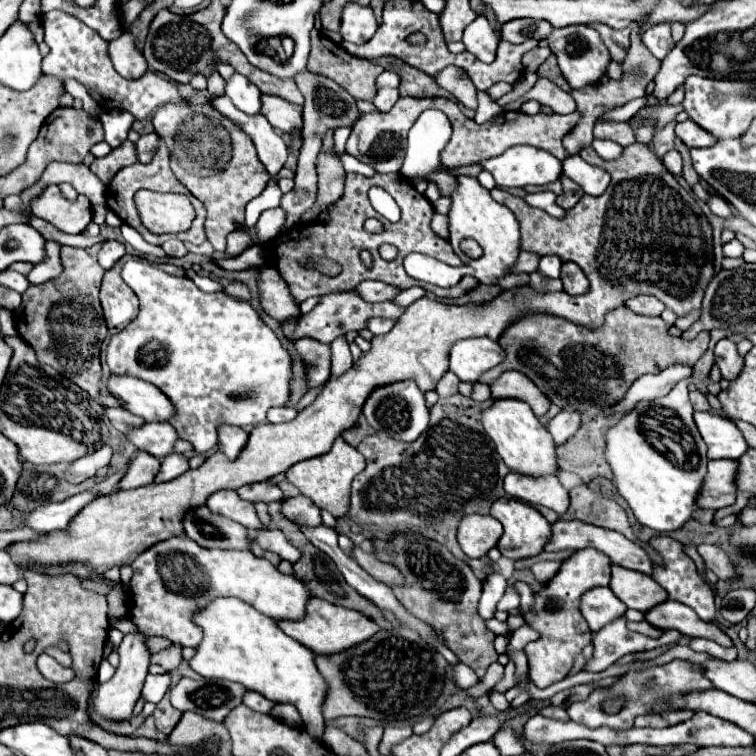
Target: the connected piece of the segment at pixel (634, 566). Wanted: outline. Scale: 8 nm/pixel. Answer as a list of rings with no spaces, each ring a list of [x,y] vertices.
[[[556,521],[552,525],[552,537],[548,539],[544,551],[560,551],[560,549],[584,549],[584,547],[594,547],[594,549],[600,549],[602,553],[606,553],[616,565],[620,567],[626,567],[626,569],[632,569],[632,571],[640,571],[640,573],[646,573],[646,575],[652,575],[652,569],[654,569],[654,563],[650,561],[648,553],[634,541],[626,539],[622,533],[618,531],[610,531],[610,529],[604,529],[604,527],[596,527],[596,525],[588,525],[588,523],[582,523],[582,521]]]

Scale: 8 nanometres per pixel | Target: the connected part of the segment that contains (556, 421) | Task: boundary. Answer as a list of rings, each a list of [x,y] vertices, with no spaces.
[[[566,409],[560,411],[552,421],[546,423],[546,429],[552,435],[556,445],[562,445],[564,441],[568,441],[576,433],[578,427],[580,427],[580,413],[566,411]]]

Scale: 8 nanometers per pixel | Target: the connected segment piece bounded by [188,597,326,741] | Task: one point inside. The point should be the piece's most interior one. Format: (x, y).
(239, 644)

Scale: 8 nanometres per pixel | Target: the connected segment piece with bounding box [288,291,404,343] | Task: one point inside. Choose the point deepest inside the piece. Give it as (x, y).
(337, 313)

